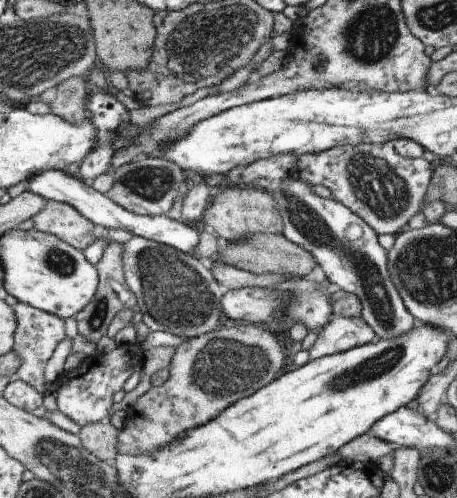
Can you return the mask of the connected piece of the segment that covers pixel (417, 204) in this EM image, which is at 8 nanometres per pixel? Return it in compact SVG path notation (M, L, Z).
M394 141L382 143L361 143L360 145L343 145L333 147L318 153L305 153L295 155L296 163L290 175L297 179L303 179L311 186L321 184L328 188L333 200L343 203L354 213L357 213L378 234L392 234L397 236L397 230L401 230L421 208L421 202L429 190L429 184L435 176L435 168L427 158L417 157L410 159L400 155L396 151Z

